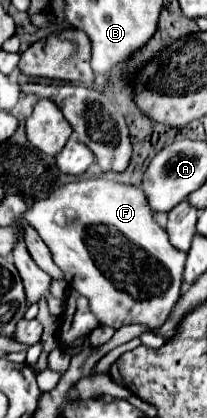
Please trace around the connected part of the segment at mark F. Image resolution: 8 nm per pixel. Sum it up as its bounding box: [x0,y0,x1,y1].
[22,179,186,329]

